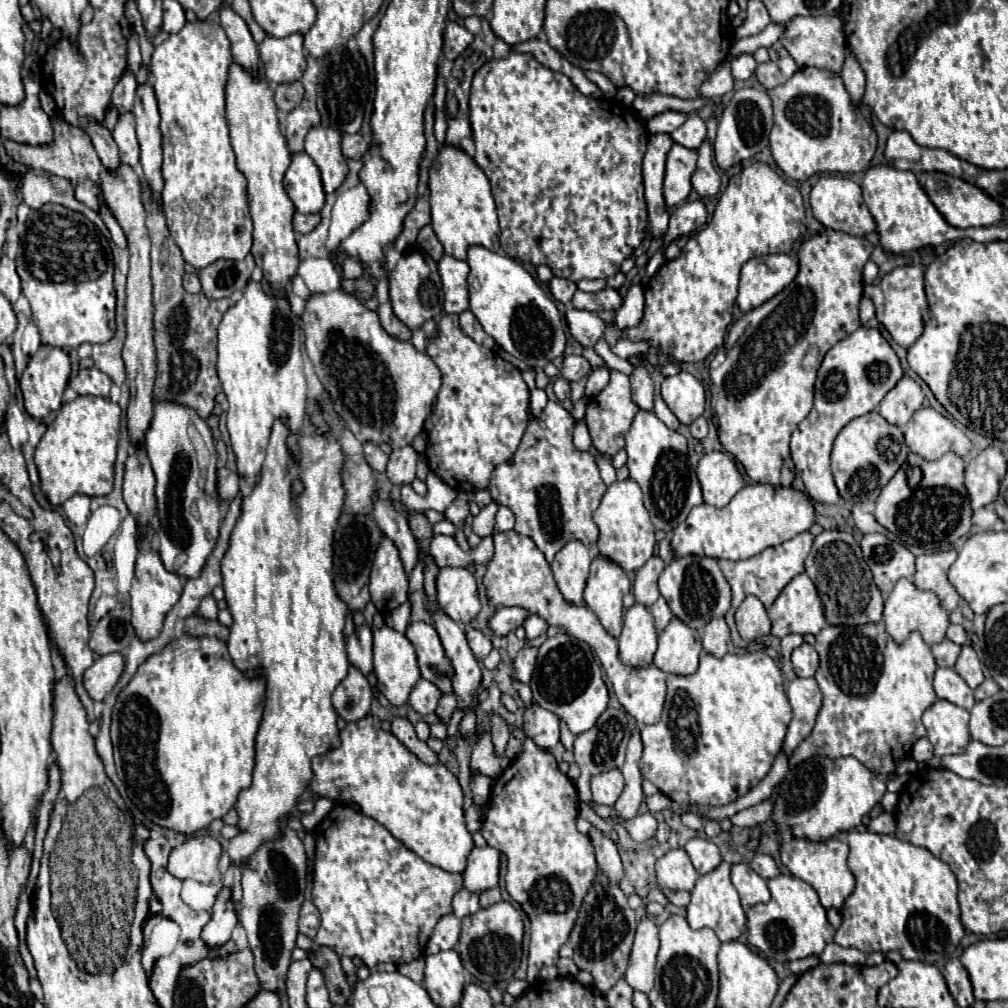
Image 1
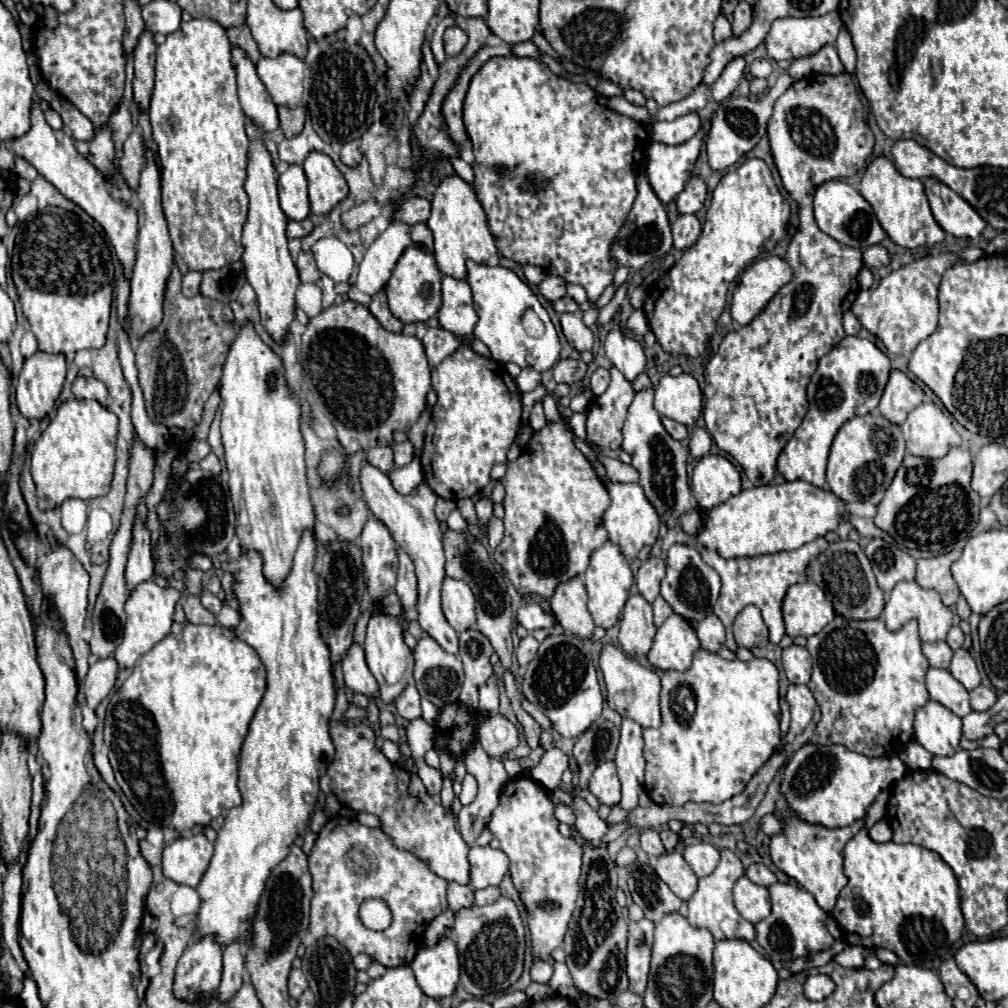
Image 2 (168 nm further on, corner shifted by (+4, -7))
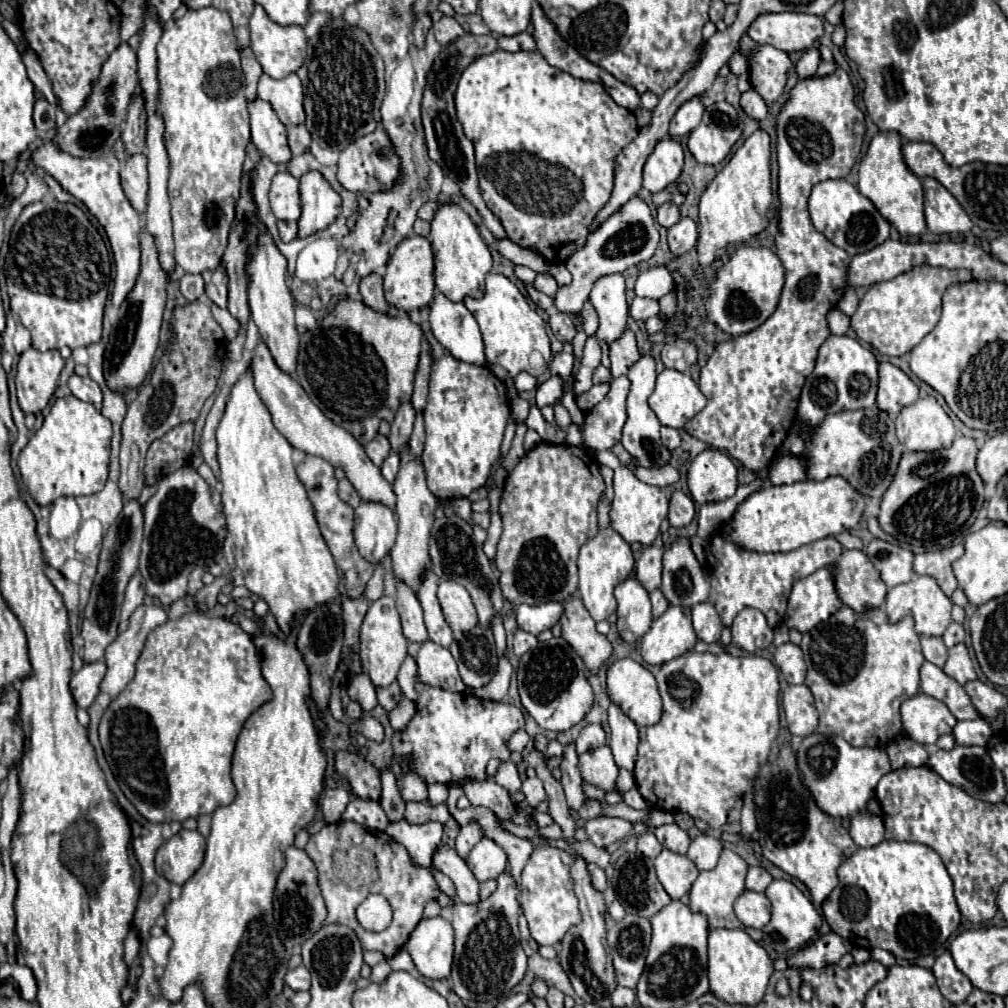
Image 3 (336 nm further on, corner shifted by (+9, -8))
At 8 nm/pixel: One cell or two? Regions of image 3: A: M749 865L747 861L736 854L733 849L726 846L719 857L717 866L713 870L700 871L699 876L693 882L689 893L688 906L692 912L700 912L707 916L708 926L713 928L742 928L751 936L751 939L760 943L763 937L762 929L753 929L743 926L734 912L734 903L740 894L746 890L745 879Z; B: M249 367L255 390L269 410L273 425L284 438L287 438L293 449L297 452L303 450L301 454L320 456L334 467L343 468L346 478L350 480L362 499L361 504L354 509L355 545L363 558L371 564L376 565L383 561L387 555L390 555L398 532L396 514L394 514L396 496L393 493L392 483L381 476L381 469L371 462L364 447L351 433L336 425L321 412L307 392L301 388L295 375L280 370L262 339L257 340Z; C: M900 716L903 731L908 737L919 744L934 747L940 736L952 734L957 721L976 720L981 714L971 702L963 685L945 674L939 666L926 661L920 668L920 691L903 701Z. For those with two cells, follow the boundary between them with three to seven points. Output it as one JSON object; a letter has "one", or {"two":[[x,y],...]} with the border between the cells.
{"A":"one","B":{"two":[[362,500],[380,501],[393,509]]},"C":{"two":[[919,691],[939,699],[958,720]]}}

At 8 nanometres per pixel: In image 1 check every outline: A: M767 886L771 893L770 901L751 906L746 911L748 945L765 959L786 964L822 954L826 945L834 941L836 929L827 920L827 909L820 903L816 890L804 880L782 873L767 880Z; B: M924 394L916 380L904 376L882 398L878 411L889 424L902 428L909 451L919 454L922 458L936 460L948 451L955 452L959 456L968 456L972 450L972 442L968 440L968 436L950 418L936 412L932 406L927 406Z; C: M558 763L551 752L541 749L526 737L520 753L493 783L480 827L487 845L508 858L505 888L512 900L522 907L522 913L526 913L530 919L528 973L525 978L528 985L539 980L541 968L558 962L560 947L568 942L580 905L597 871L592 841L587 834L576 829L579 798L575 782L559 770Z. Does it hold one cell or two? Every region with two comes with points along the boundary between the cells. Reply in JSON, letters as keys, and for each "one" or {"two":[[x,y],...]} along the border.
{"A":"one","B":{"two":[[925,405],[921,406],[901,427]]},"C":"one"}

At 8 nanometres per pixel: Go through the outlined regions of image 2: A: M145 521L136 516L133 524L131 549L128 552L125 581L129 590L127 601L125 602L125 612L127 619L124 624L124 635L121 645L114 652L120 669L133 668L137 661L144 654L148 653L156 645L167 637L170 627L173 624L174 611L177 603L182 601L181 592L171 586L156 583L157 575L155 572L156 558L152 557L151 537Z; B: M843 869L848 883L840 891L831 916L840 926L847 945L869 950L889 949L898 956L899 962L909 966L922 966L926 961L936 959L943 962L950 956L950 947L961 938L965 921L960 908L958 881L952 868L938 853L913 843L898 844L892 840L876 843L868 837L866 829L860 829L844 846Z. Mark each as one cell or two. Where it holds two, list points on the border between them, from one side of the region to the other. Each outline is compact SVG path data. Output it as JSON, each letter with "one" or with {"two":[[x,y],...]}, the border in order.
{"A":{"two":[[155,579],[143,580],[129,592]]},"B":"one"}

